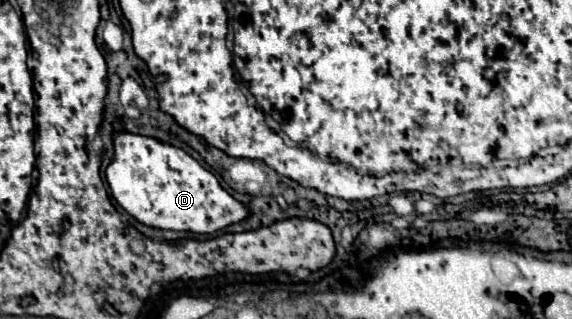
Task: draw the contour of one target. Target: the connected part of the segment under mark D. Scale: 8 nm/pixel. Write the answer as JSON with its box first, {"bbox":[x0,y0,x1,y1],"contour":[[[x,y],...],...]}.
{"bbox":[107,131,249,235],"contour":[[[127,131],[115,133],[115,159],[107,167],[107,181],[113,197],[129,215],[157,229],[209,235],[249,215],[249,209],[235,201],[219,185],[215,175],[203,169],[191,155],[153,137]]]}

